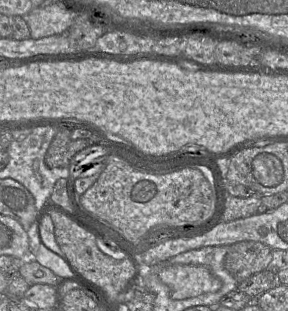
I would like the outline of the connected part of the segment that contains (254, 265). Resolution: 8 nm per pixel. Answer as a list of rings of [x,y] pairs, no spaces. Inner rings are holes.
[[[242,241],[230,245],[224,260],[225,269],[241,282],[268,269],[272,249],[257,241]]]

